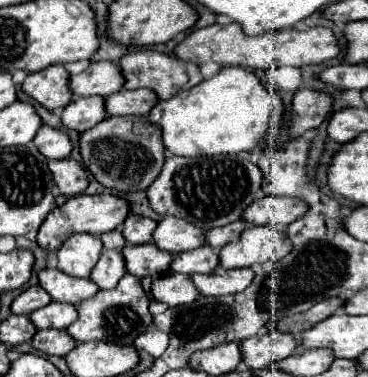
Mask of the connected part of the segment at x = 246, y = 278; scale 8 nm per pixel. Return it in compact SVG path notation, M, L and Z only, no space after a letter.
M215 269L209 275L191 275L195 289L201 295L231 295L247 289L253 281L251 269Z

